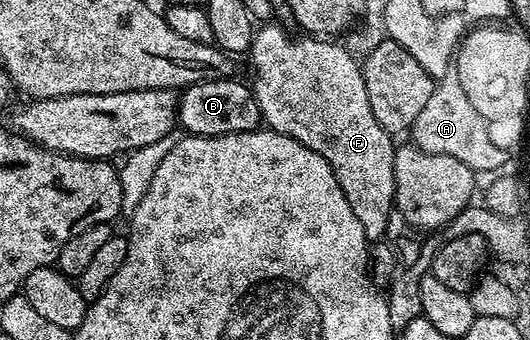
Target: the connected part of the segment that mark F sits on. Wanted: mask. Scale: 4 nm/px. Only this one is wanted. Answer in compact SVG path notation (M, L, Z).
M260 25L249 51L255 69L253 93L262 121L277 133L317 152L333 168L333 176L337 176L353 216L361 220L365 236L369 240L382 239L391 214L393 218L397 146L391 143L392 135L377 124L373 108L369 108L363 67L335 40L303 36L300 42L294 42L275 25Z

